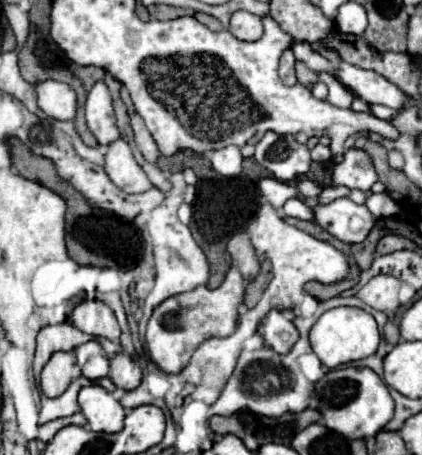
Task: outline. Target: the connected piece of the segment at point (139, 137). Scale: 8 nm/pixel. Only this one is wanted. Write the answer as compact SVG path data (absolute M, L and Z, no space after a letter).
M130 110L130 122L132 122L132 130L134 130L134 140L142 152L142 156L148 160L148 162L156 162L160 158L160 150L152 138L152 134L148 132L144 120L140 118L138 112Z

